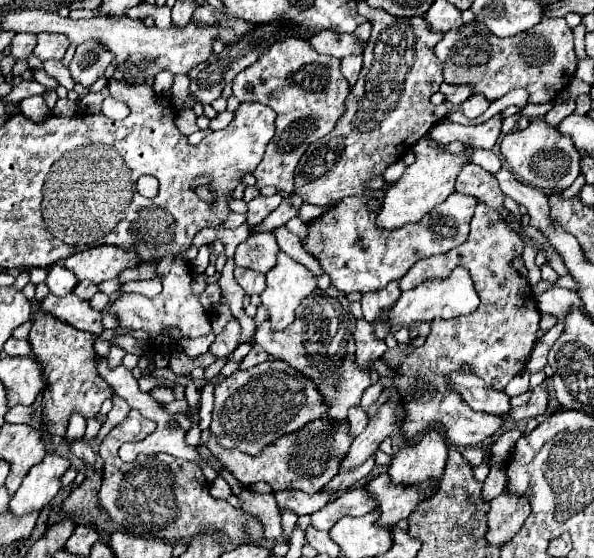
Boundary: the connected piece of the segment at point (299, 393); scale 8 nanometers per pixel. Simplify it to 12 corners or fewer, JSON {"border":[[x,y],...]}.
{"border":[[263,361],[215,387],[211,435],[261,451],[321,419],[305,375]]}

